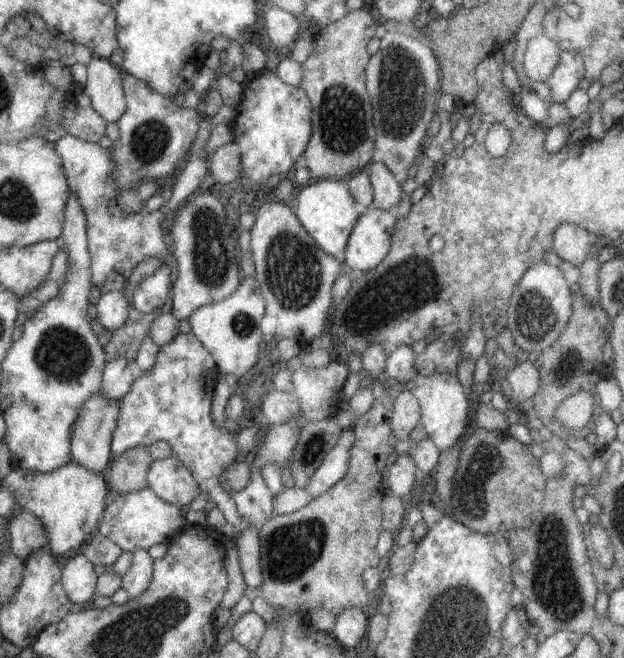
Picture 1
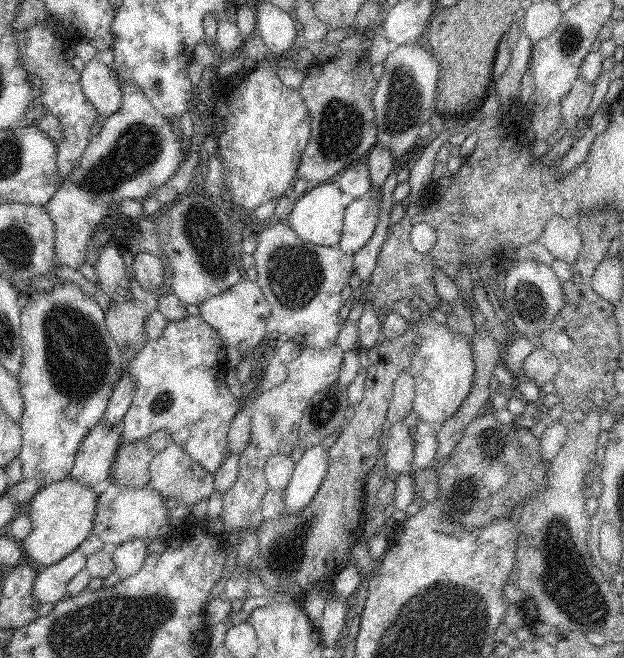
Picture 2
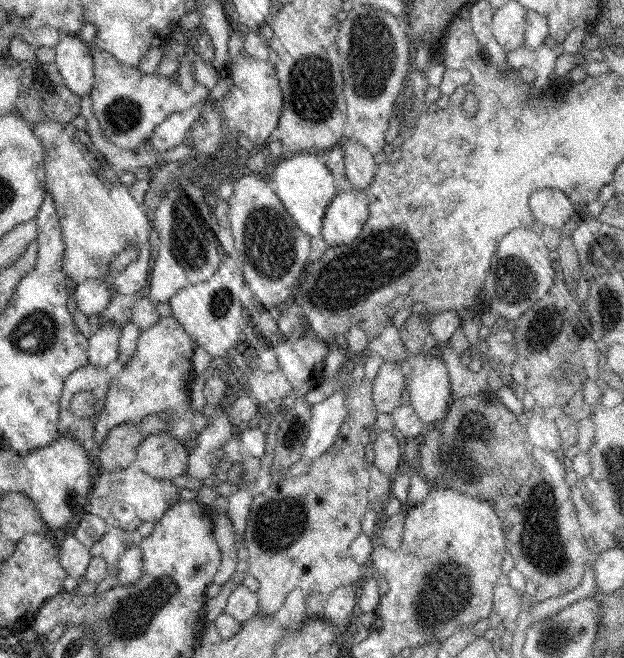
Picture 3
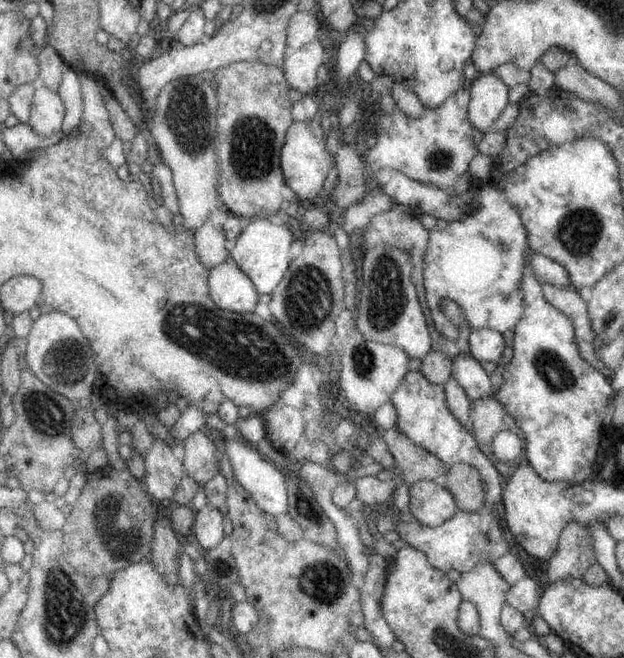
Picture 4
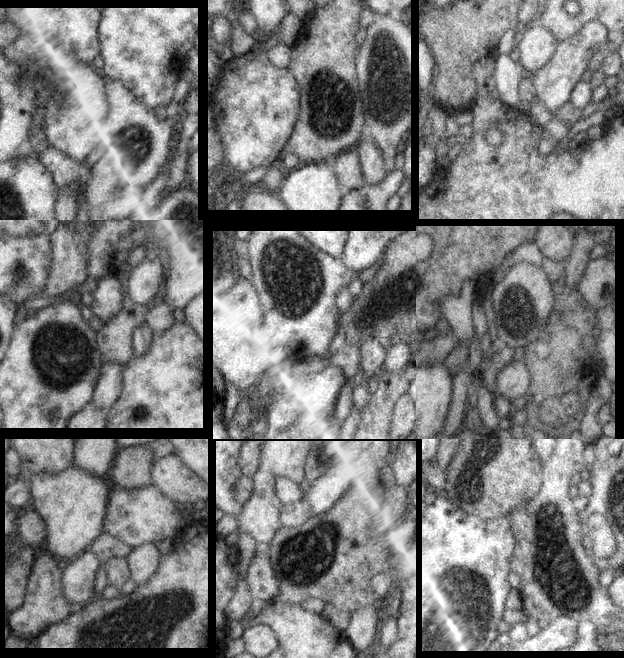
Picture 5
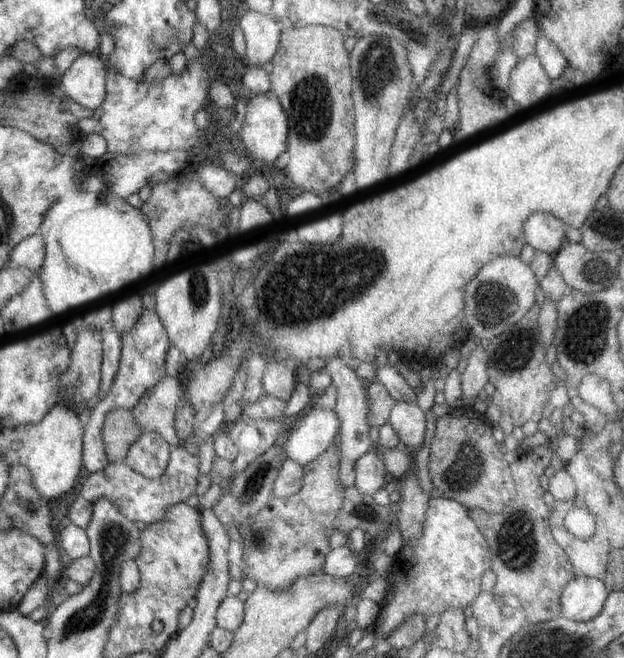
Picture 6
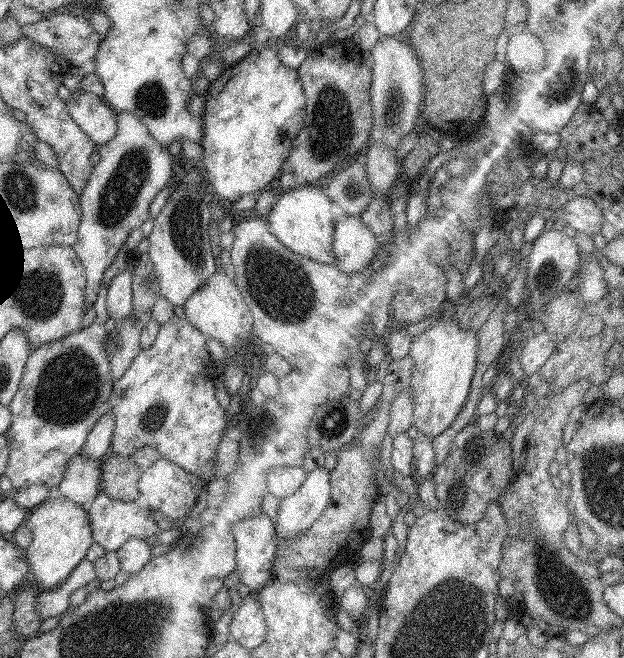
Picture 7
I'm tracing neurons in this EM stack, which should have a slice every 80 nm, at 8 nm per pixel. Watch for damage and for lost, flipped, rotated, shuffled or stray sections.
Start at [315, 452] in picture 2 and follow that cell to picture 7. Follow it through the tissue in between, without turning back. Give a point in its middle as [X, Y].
[298, 511]

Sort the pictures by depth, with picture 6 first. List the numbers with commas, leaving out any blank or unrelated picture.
6, 4, 3, 1, 5, 2, 7

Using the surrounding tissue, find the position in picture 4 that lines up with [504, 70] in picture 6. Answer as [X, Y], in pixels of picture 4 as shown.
[64, 107]

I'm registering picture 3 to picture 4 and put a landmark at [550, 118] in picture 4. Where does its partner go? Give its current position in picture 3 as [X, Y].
[13, 81]

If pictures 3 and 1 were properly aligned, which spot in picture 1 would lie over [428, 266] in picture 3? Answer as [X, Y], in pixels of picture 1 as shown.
[452, 299]

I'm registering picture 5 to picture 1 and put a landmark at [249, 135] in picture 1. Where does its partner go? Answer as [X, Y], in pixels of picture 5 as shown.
[240, 120]

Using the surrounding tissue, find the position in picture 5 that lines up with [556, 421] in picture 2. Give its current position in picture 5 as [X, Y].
[526, 438]

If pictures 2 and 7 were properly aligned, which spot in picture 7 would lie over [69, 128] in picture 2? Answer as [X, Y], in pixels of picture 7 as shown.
[74, 159]

